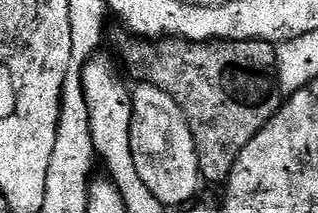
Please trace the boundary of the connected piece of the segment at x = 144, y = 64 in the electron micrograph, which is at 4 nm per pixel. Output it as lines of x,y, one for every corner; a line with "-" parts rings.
122,32
118,50
139,83
168,92
182,107
198,143
198,173
205,181
225,183
242,149
257,139
284,101
276,77
278,55
273,42
147,40

